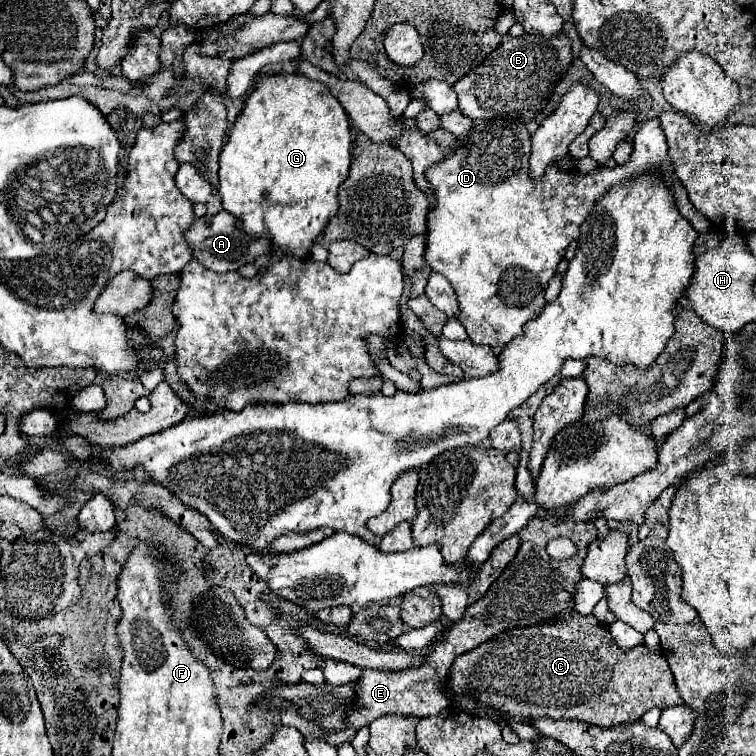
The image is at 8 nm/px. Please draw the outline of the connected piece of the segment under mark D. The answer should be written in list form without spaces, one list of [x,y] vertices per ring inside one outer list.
[[[509,116],[479,122],[477,128],[467,136],[463,146],[459,146],[445,162],[431,166],[425,176],[429,184],[437,192],[437,206],[427,216],[427,250],[425,260],[431,270],[443,274],[459,300],[459,322],[465,326],[471,342],[487,344],[493,348],[495,354],[501,354],[505,344],[521,334],[521,326],[529,320],[535,320],[543,306],[545,306],[545,288],[549,280],[557,272],[557,264],[565,256],[565,248],[571,240],[579,238],[581,224],[587,220],[595,200],[599,200],[605,192],[619,186],[621,182],[627,184],[631,178],[641,174],[659,174],[669,182],[673,192],[673,200],[679,212],[691,222],[691,226],[705,234],[711,228],[711,222],[697,212],[691,204],[687,190],[677,180],[673,164],[667,156],[667,142],[659,120],[653,118],[645,122],[633,140],[633,152],[627,164],[615,166],[613,170],[597,168],[597,176],[579,174],[579,172],[561,172],[557,166],[549,166],[541,182],[531,182],[527,176],[529,172],[529,150],[531,150],[531,134],[527,124],[521,120],[509,120]]]

